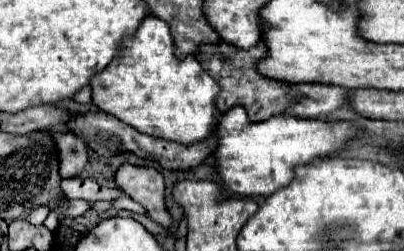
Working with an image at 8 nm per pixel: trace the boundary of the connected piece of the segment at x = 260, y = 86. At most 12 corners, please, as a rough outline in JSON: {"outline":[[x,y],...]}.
{"outline":[[220,42],[196,60],[222,90],[216,110],[242,106],[250,122],[286,112],[288,84],[256,72],[264,42]]}

